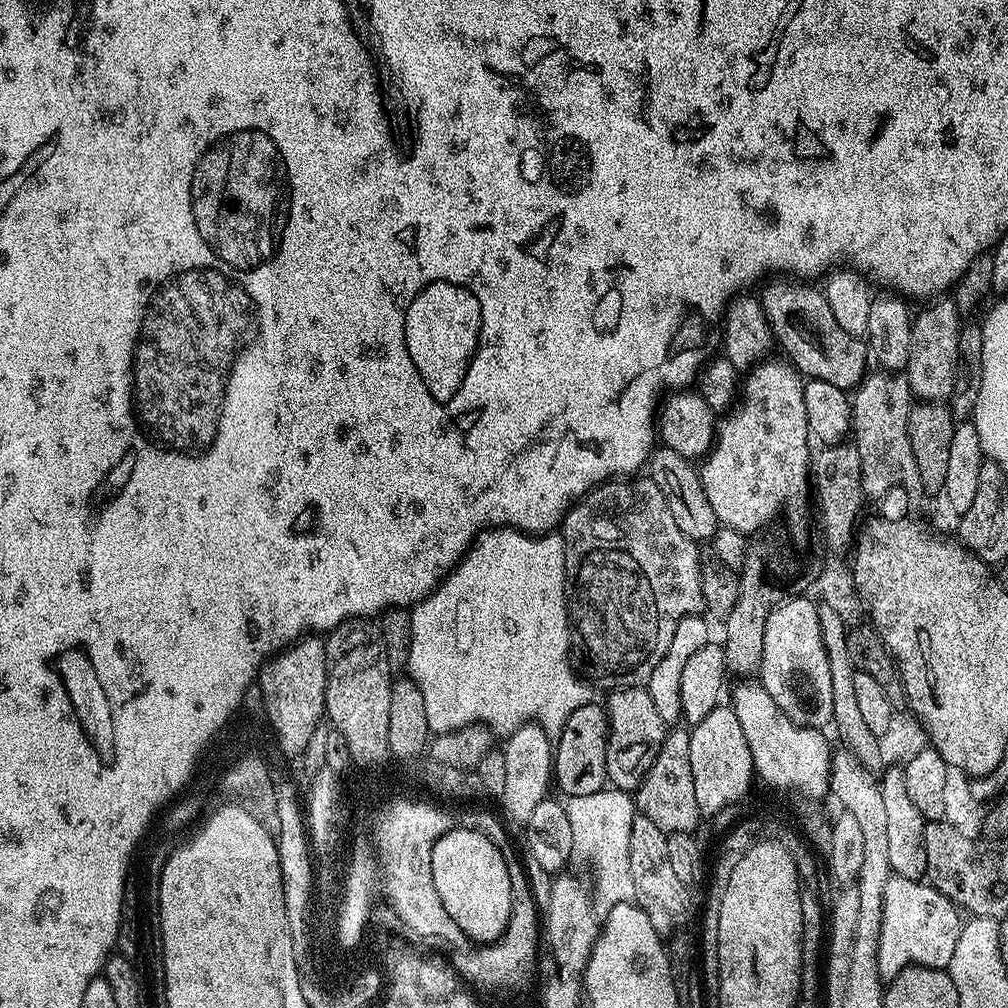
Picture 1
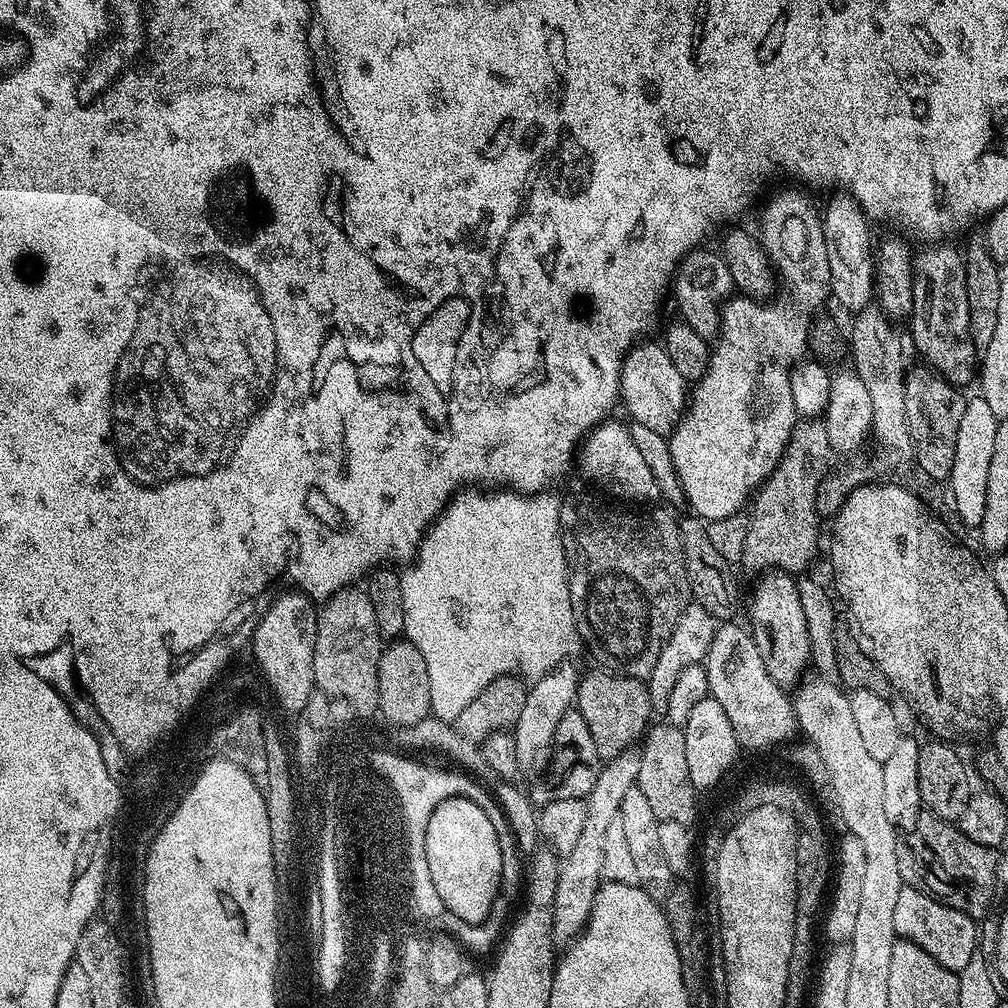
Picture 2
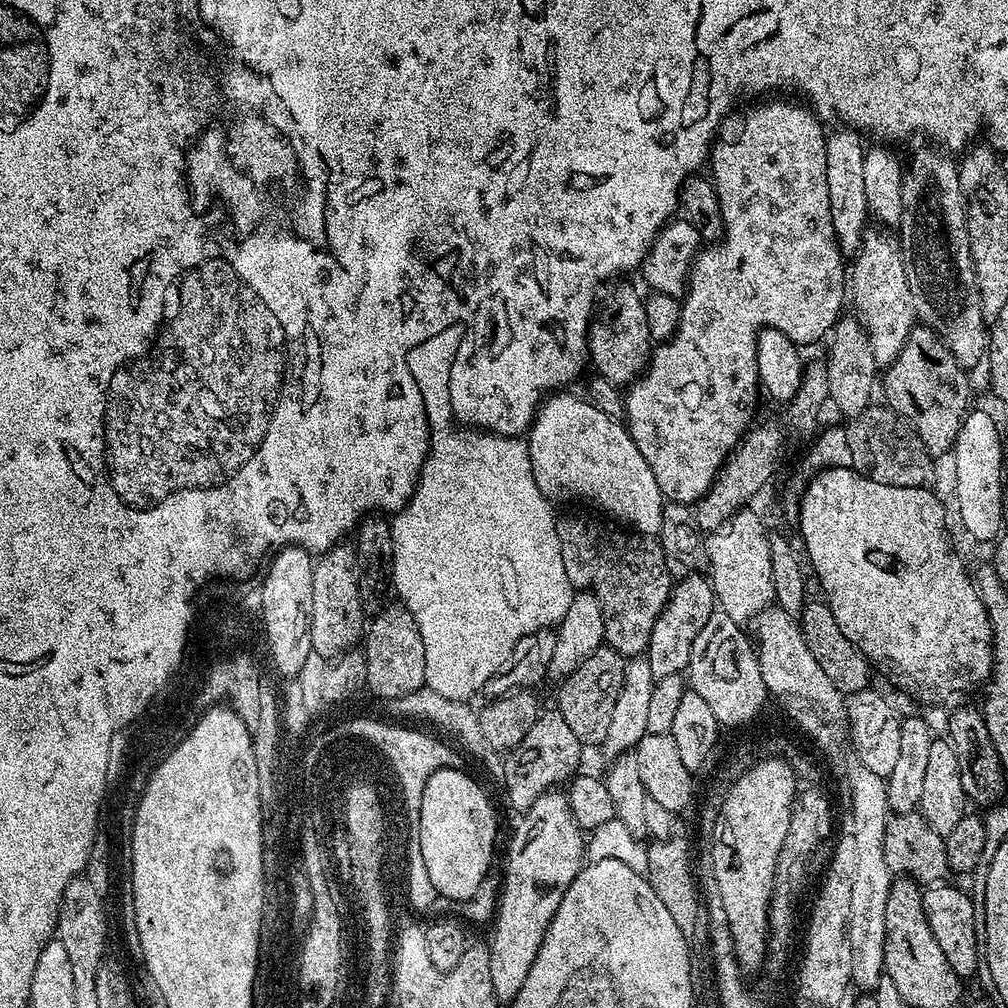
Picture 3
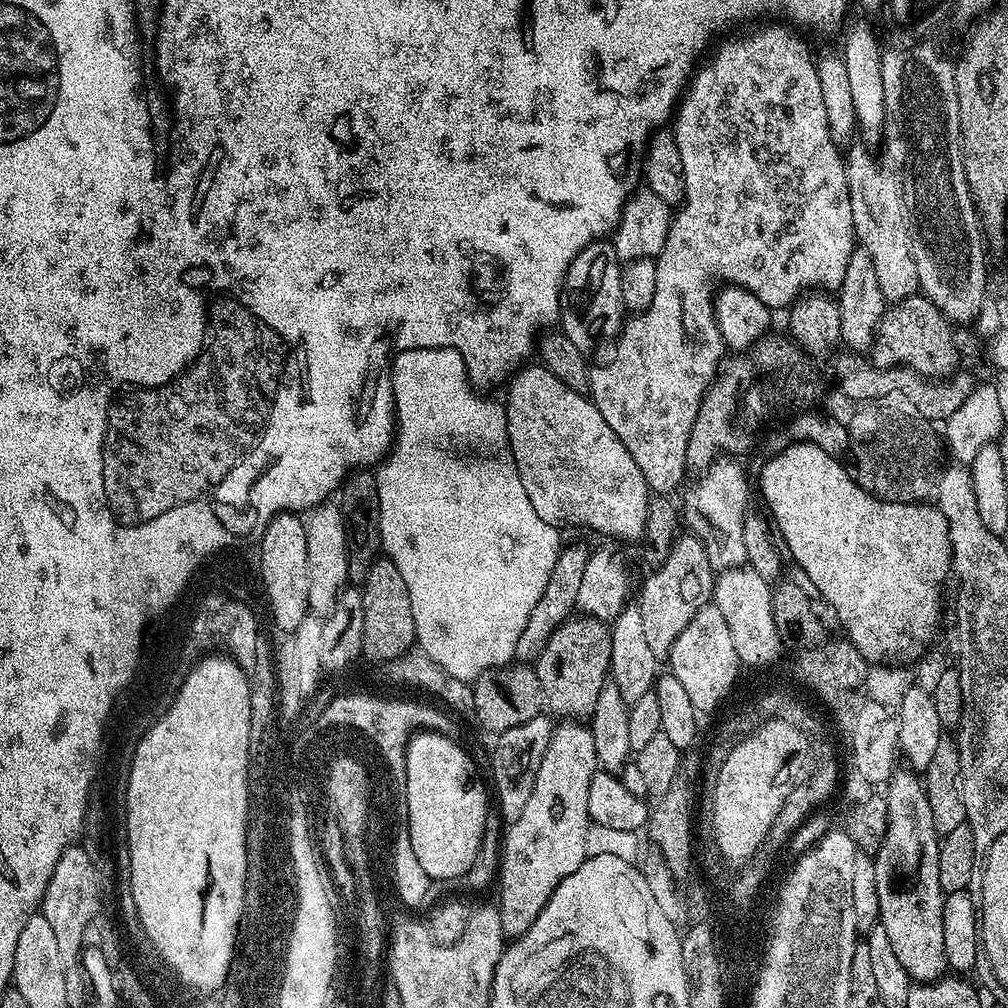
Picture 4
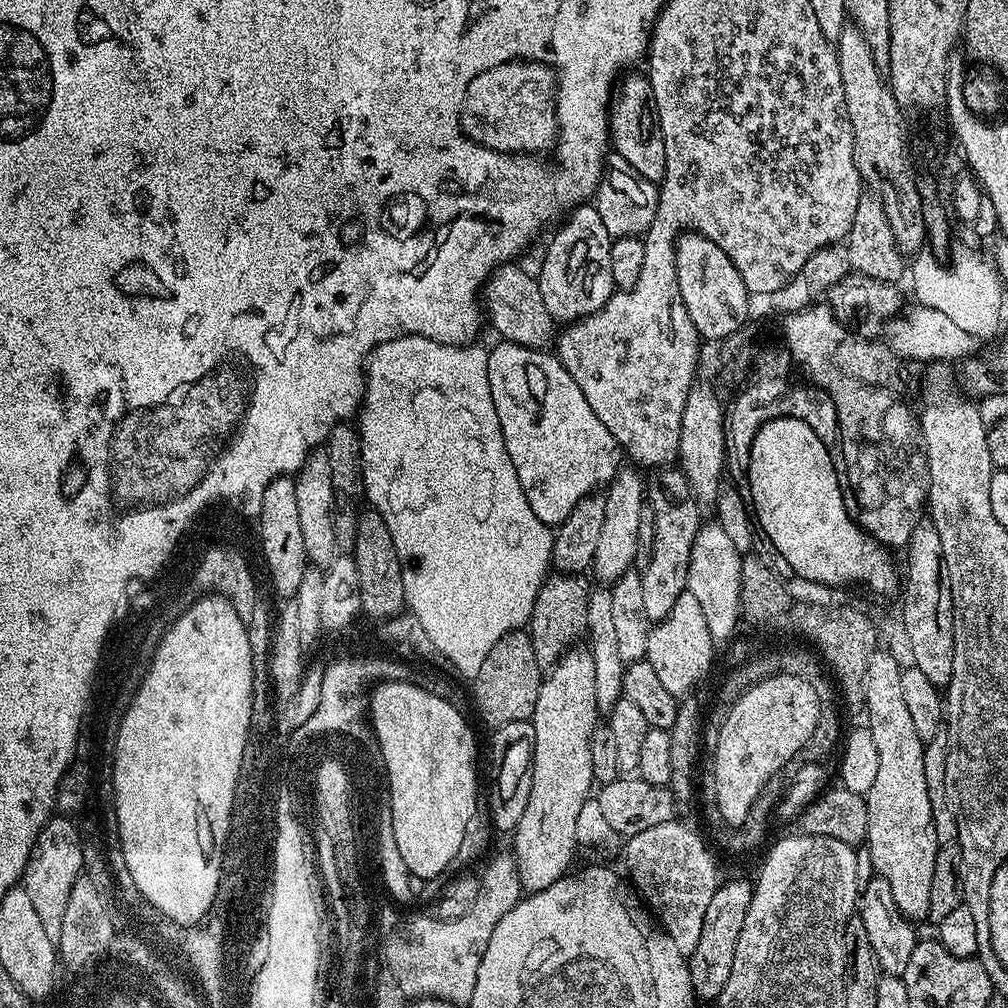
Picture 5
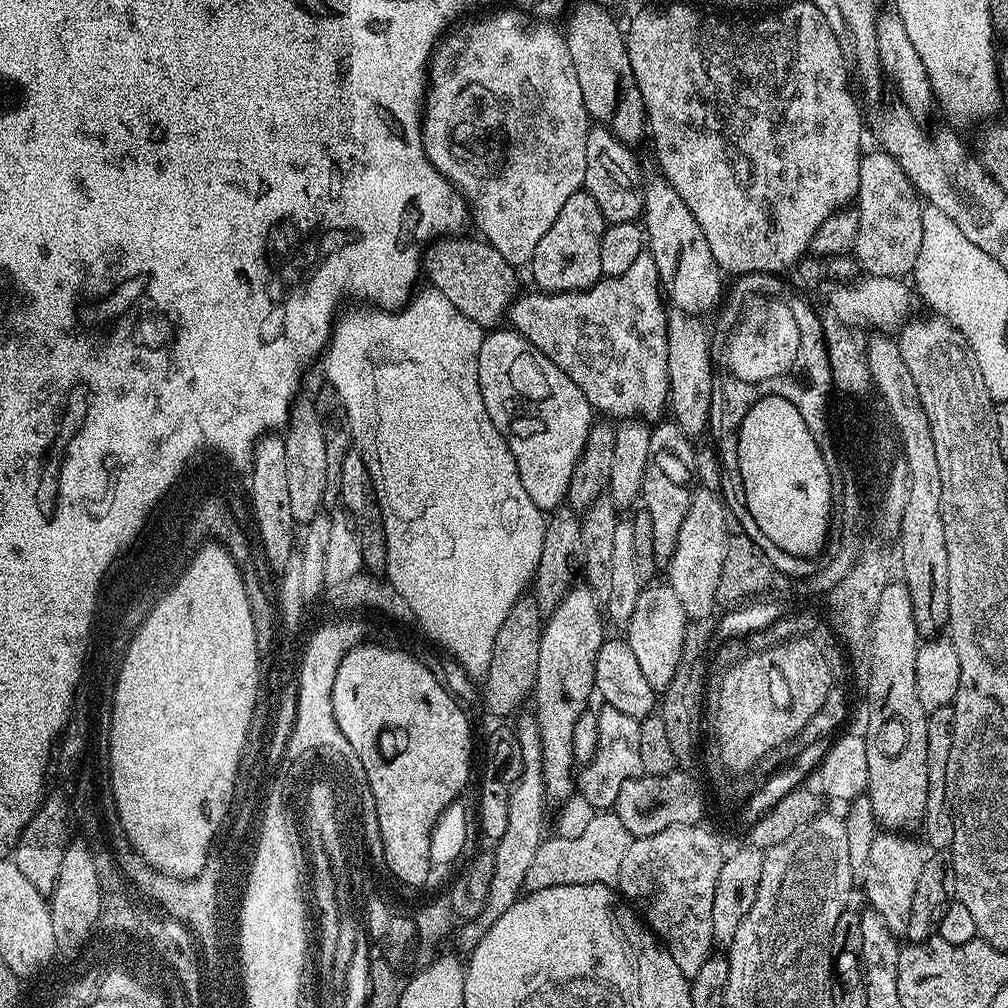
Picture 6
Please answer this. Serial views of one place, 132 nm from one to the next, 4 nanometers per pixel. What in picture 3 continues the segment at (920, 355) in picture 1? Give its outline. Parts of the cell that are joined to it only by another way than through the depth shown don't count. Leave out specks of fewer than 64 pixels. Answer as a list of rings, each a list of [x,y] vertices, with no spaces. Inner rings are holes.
[[[936,148],[918,149],[904,168],[898,243],[904,254],[910,294],[914,294],[917,321],[925,328],[933,328],[944,339],[961,368],[972,370],[987,357],[990,328],[982,318],[982,302],[970,258],[960,169],[947,151]]]

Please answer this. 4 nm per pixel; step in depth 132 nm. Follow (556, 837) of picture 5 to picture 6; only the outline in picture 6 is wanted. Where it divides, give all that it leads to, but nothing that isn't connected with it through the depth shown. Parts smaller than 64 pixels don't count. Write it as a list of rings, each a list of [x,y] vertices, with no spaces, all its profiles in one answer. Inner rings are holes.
[[[573,586],[558,602],[553,612],[547,613],[544,631],[540,633],[538,646],[538,674],[534,689],[536,700],[536,725],[542,738],[542,770],[544,771],[544,794],[549,801],[563,802],[577,791],[574,769],[577,767],[574,754],[574,730],[580,716],[589,707],[588,699],[593,699],[596,683],[594,682],[594,662],[598,658],[598,650],[604,645],[606,633],[606,616],[602,611],[602,602],[586,586]]]

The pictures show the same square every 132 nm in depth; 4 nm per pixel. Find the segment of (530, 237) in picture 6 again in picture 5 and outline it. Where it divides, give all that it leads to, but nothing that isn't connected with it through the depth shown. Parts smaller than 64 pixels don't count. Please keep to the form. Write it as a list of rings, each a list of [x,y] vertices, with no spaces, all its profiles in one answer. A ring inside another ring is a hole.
[[[510,60],[490,70],[480,72],[478,78],[464,89],[464,105],[458,119],[459,127],[465,136],[475,143],[484,145],[493,152],[509,154],[536,154],[553,147],[558,139],[556,127],[556,85],[558,77],[547,64],[535,60]]]

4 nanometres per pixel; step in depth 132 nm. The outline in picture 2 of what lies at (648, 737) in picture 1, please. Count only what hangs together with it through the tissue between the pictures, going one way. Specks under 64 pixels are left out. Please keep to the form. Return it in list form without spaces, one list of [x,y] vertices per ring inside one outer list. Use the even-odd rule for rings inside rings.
[[[600,670],[604,672],[584,672],[580,678],[580,684],[576,687],[576,699],[574,701],[575,711],[582,714],[582,718],[586,718],[586,726],[590,726],[590,735],[594,738],[594,746],[598,750],[601,761],[607,762],[629,751],[633,747],[632,744],[641,739],[644,733],[650,727],[651,718],[654,715],[654,709],[650,698],[648,697],[648,686],[643,679],[617,674],[612,670]]]

